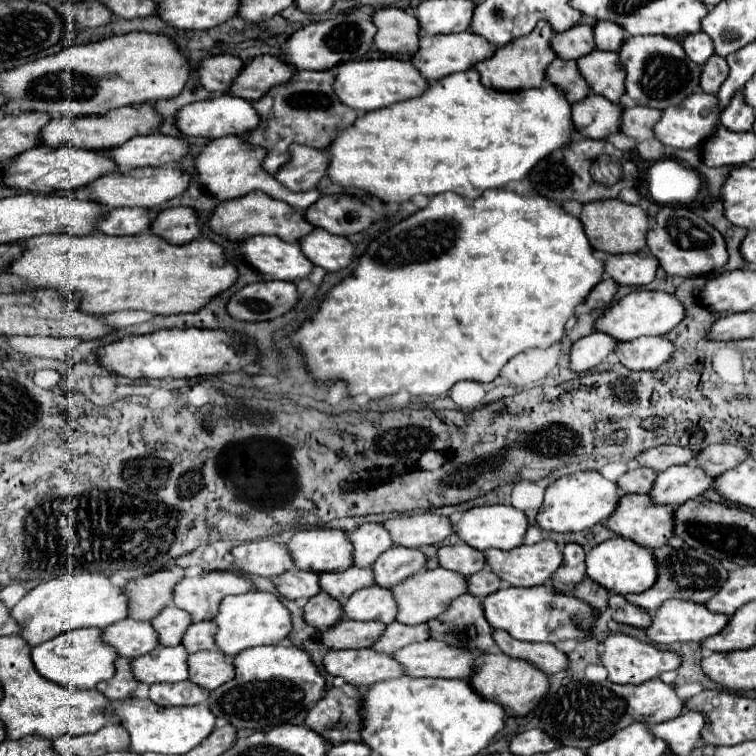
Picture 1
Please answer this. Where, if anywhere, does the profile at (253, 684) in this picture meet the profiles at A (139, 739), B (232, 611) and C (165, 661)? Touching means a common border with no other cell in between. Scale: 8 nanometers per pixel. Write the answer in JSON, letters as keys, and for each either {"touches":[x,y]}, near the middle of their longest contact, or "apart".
{"A":{"touches":[211,710]},"B":{"touches":[256,647]},"C":"apart"}

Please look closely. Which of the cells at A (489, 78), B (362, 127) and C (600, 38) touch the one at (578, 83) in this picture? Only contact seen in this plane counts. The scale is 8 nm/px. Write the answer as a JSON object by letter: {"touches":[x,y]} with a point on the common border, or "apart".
{"A":{"touches":[546,68]},"B":{"touches":[560,91]},"C":"apart"}

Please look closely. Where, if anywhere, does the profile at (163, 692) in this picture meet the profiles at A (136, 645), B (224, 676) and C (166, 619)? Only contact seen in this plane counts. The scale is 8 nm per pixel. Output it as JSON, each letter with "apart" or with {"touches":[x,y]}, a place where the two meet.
{"A":"apart","B":{"touches":[199,685]},"C":"apart"}

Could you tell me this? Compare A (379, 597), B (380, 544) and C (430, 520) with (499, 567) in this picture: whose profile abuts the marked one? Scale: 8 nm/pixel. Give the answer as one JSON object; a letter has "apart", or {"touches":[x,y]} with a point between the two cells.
{"A":"apart","B":"apart","C":"apart"}

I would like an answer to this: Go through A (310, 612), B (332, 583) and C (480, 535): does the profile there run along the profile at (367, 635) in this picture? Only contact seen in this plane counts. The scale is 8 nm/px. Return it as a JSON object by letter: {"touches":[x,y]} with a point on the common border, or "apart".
{"A":{"touches":[333,626]},"B":"apart","C":"apart"}

